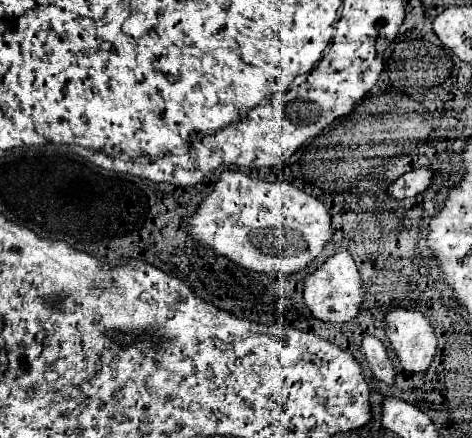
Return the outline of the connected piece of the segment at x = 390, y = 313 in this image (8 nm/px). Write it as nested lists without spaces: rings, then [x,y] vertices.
[[[391,308],[385,314],[385,332],[405,372],[425,372],[435,358],[437,340],[429,320],[417,310]]]

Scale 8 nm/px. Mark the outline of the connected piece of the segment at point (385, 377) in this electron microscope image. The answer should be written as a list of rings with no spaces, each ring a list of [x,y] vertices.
[[[365,336],[361,350],[363,350],[365,360],[367,360],[369,368],[373,370],[375,378],[385,382],[387,386],[391,386],[395,382],[395,366],[391,362],[387,348],[375,336]]]

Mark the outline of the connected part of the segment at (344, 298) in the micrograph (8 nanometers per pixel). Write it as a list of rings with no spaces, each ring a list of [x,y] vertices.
[[[339,250],[339,254],[331,256],[317,272],[305,278],[305,304],[315,318],[331,324],[351,322],[359,316],[365,304],[365,288],[359,270],[347,250]]]

